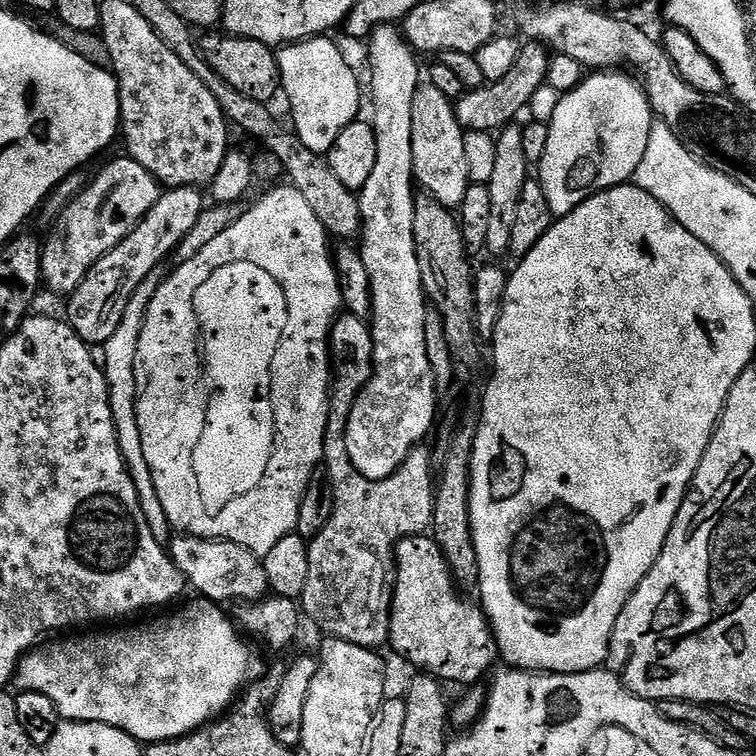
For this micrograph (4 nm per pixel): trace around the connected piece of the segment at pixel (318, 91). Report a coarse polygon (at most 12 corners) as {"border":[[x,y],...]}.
{"border":[[327,35],[276,52],[296,136],[323,156],[361,115]]}

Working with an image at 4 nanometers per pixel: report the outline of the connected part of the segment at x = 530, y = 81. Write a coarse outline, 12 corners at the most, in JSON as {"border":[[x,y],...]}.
{"border":[[523,45],[506,78],[455,101],[469,132],[499,133],[548,83],[550,52]]}

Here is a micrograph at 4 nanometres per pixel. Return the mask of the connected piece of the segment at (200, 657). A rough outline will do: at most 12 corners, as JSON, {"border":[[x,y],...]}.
{"border":[[221,605],[37,646],[14,677],[148,744],[223,717],[264,660]]}

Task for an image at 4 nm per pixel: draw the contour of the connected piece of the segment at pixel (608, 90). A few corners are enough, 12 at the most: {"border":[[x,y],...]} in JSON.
{"border":[[602,70],[561,95],[538,179],[553,217],[627,184],[652,108]]}

